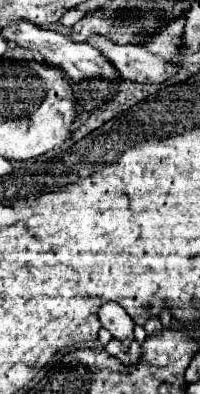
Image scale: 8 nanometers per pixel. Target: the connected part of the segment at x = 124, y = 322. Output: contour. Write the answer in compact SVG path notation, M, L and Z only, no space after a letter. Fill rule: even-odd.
M104 303L98 311L100 323L112 333L114 339L122 341L126 347L134 341L134 321L118 303Z

